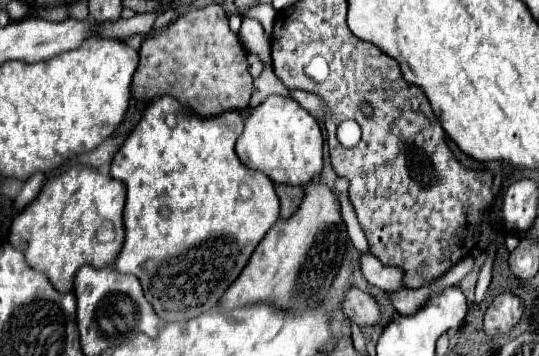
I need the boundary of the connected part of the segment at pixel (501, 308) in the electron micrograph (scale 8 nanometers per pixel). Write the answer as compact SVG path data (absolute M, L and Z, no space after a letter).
M503 292L487 308L485 320L483 320L483 330L489 336L505 334L521 320L521 316L523 316L523 304L521 304L519 296L515 296L511 292Z

